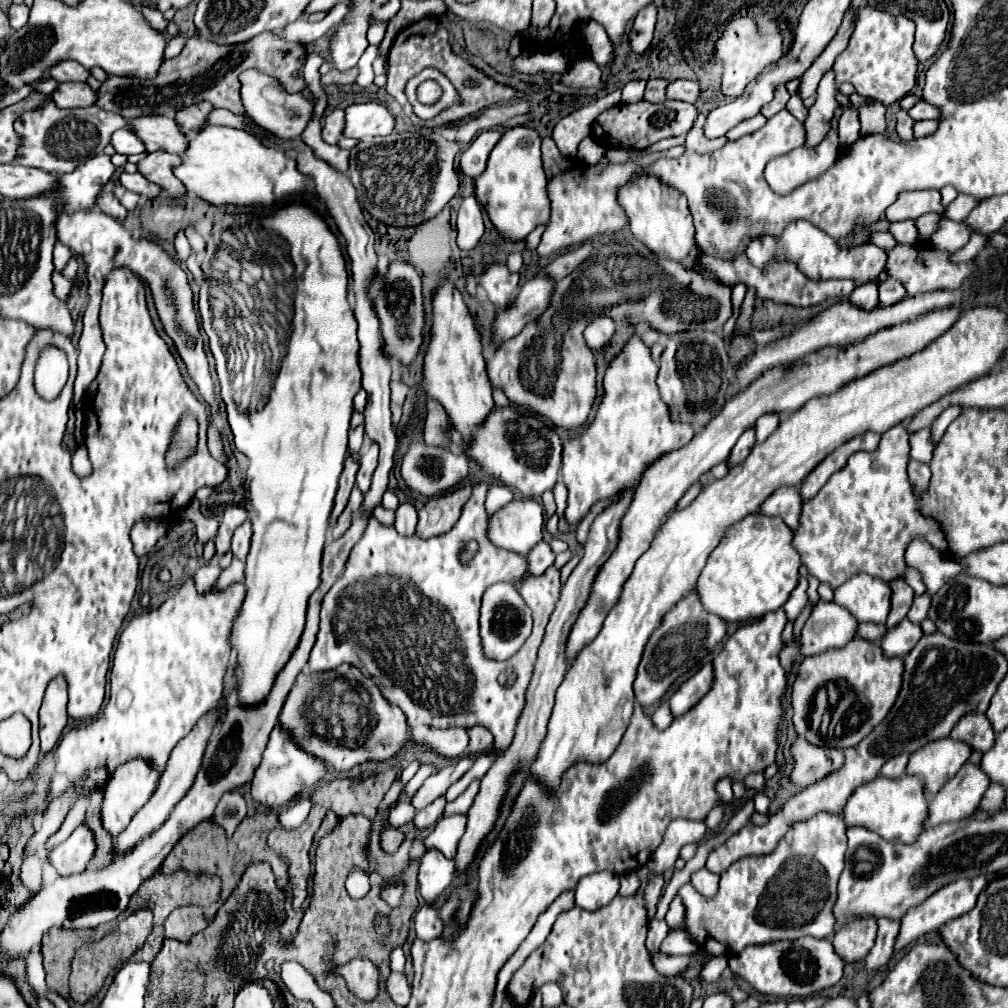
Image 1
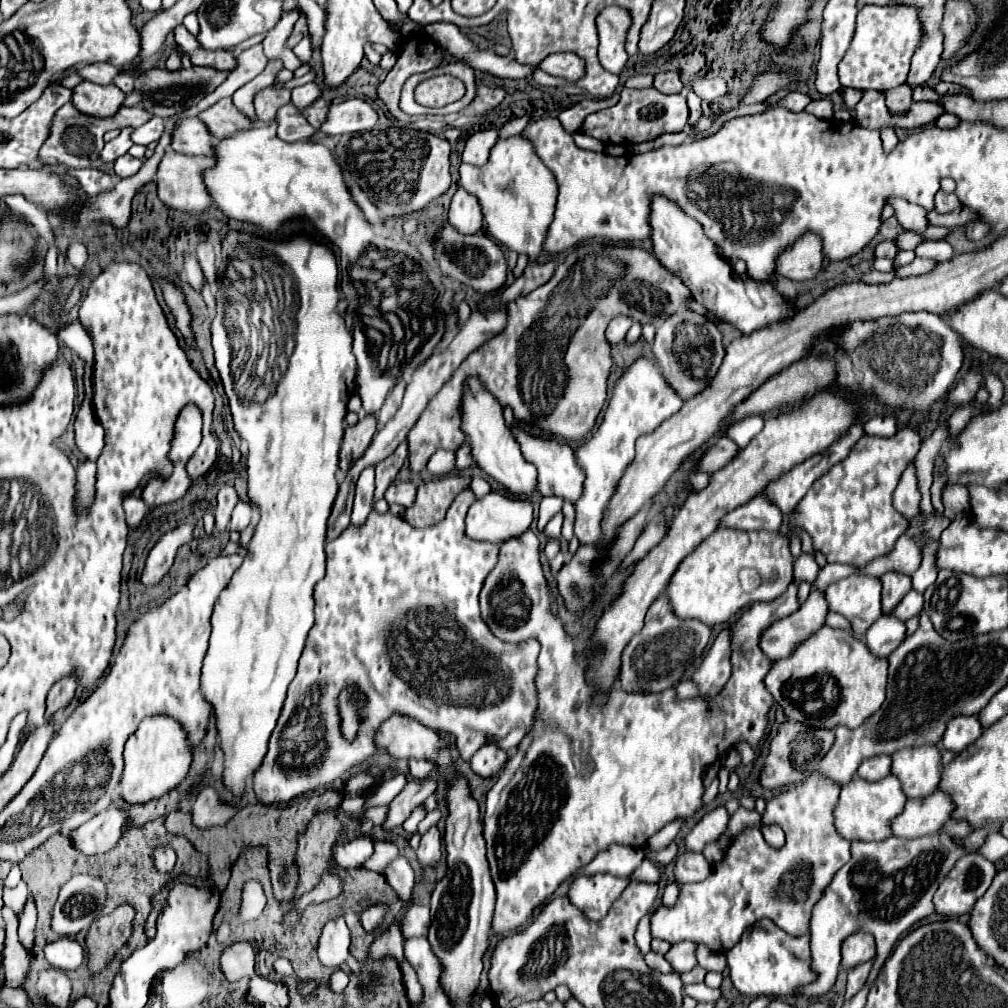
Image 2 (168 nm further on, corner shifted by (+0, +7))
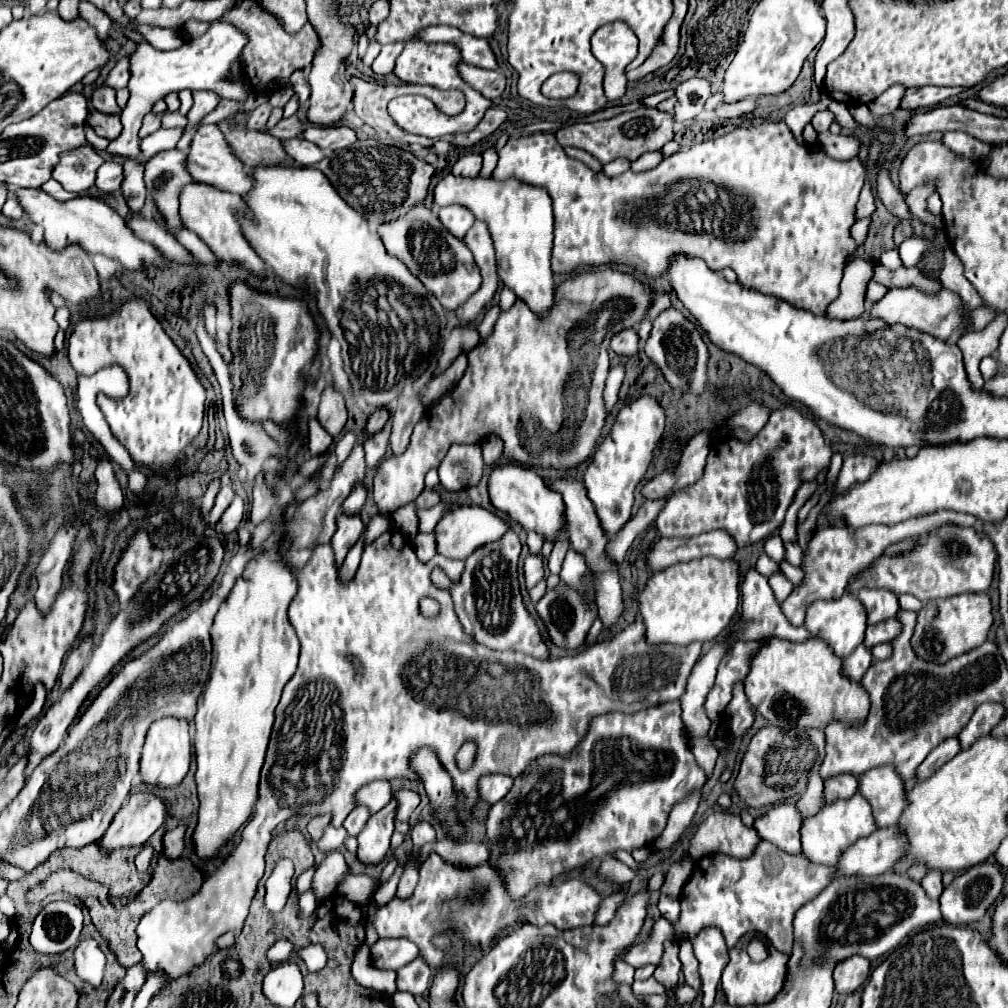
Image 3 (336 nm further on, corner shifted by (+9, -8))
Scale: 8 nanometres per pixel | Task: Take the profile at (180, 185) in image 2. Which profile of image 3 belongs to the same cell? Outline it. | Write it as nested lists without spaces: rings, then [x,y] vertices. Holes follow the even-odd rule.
[[[192,182],[186,184],[178,196],[180,200],[180,220],[184,224],[184,228],[196,232],[200,236],[200,240],[204,240],[210,250],[214,252],[214,256],[218,260],[226,260],[226,262],[238,262],[244,268],[252,270],[258,276],[266,276],[266,266],[264,262],[256,256],[256,252],[250,248],[250,244],[246,242],[246,238],[240,232],[240,224],[234,216],[236,210],[244,210],[244,202],[240,200],[238,194],[230,194],[218,188],[212,188],[210,184],[204,182]]]

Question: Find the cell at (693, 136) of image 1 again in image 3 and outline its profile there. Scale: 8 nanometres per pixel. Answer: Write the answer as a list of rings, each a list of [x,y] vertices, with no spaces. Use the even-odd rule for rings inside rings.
[[[690,78],[676,88],[676,106],[674,116],[678,122],[688,122],[696,118],[702,110],[706,100],[710,98],[710,84],[704,78]]]

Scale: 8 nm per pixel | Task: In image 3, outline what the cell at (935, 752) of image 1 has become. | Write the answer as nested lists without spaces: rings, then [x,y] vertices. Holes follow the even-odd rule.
[[[878,766],[860,776],[860,794],[870,800],[880,828],[898,824],[908,806],[904,780],[892,766]]]

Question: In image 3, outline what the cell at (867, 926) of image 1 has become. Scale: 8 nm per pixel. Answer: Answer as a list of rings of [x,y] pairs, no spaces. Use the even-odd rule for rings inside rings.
[[[850,956],[836,964],[834,984],[838,994],[852,994],[870,976],[870,960],[864,956]]]

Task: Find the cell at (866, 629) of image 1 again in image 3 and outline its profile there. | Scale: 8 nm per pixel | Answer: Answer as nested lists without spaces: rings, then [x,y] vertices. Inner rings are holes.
[[[750,570],[744,576],[744,582],[742,582],[742,614],[740,614],[740,620],[736,624],[732,624],[730,632],[726,634],[726,640],[732,640],[732,646],[734,646],[738,640],[760,640],[760,638],[770,638],[770,636],[792,640],[792,642],[804,642],[804,640],[814,638],[804,626],[796,628],[796,626],[788,624],[788,620],[780,612],[780,606],[776,604],[776,598],[774,598],[774,592],[768,584],[768,578],[762,576],[756,570]]]

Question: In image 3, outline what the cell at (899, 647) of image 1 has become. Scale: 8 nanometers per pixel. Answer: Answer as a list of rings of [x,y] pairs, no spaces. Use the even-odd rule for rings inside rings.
[[[860,644],[860,646],[844,660],[844,670],[848,672],[848,676],[852,676],[852,680],[860,680],[872,662],[874,662],[872,650],[866,648],[864,644]]]

